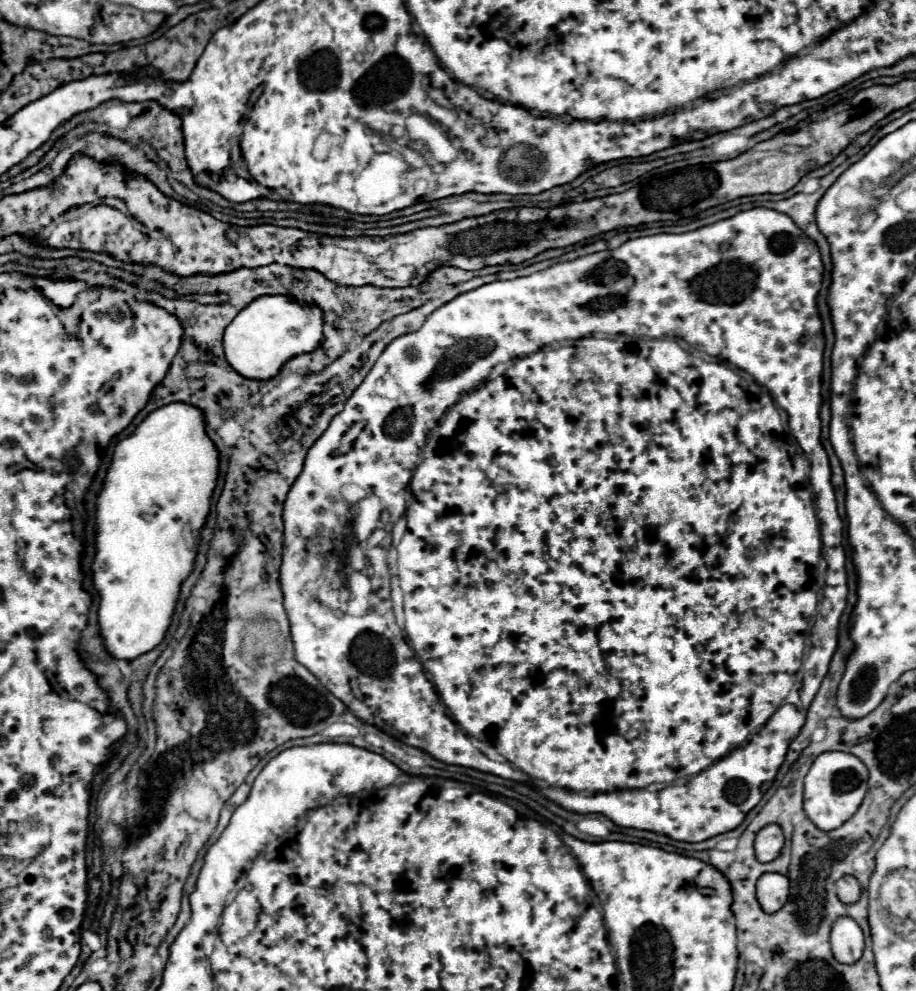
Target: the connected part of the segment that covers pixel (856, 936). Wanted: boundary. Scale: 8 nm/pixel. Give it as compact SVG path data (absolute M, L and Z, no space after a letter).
M838 917L832 925L830 945L836 961L856 963L862 957L864 935L852 917Z

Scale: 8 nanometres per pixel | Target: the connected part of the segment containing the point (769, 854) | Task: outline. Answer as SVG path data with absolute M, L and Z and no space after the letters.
M766 825L764 829L758 831L758 835L754 839L756 859L760 863L768 863L768 861L776 859L782 851L782 845L784 845L782 829L778 825Z

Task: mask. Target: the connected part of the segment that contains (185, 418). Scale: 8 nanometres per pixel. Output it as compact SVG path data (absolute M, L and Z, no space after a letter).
M164 405L164 409L156 409L128 437L116 443L96 497L96 557L92 563L92 583L100 595L98 633L110 657L132 661L164 639L180 583L194 567L198 537L210 511L216 479L218 451L204 431L204 413L192 405Z

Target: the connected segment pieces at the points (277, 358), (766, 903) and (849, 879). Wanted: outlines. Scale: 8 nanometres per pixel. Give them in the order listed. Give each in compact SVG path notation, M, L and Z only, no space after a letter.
M264 295L246 305L224 331L226 361L242 377L272 379L282 363L310 353L322 343L322 311L314 305L298 303L288 295Z
M764 873L756 883L756 897L766 913L776 913L788 899L788 879L778 873Z
M852 875L840 877L840 881L836 881L836 895L840 897L842 903L856 903L860 897L860 883L856 881L856 877Z

